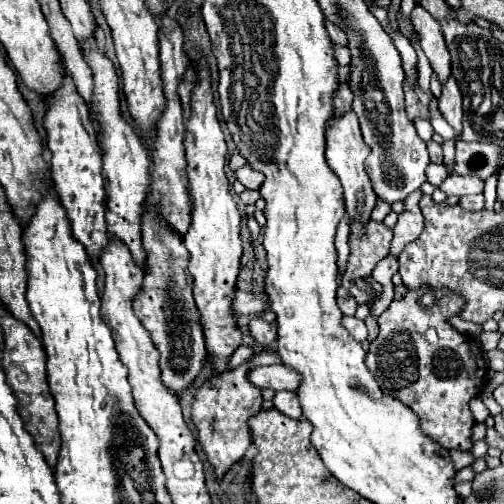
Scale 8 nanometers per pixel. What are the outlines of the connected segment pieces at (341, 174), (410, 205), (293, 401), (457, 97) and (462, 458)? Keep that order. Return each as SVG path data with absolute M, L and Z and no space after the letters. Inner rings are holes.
M340 84L340 90L334 96L334 106L336 106L334 120L328 124L328 134L326 134L326 160L344 188L344 200L346 200L346 212L348 212L350 226L354 220L360 220L360 224L366 224L372 208L376 206L378 196L376 196L370 176L366 172L366 158L370 156L372 150L368 148L368 144L364 144L364 138L362 138L362 132L358 126L358 118L352 110L352 94L348 90L348 84ZM358 194L362 194L362 208L358 208L358 204L360 204Z
M416 190L416 192L412 192L412 196L408 196L408 200L404 200L404 210L398 214L398 222L392 228L394 238L390 242L390 254L394 254L394 256L400 256L400 252L406 248L406 244L414 242L424 228L424 218L422 218L419 208L422 194L422 190Z
M276 392L274 396L274 408L278 412L282 412L288 418L302 418L302 410L298 404L298 396L296 392Z
M450 78L444 84L438 104L440 104L440 112L444 114L446 122L454 128L456 134L462 134L462 94L454 78Z
M451 450L450 458L452 458L452 464L456 470L464 468L470 465L472 460L475 460L474 456L469 451Z

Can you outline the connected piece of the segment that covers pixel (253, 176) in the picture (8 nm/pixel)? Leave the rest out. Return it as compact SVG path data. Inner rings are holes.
M248 164L240 170L236 170L236 178L248 188L248 190L258 190L260 184L264 182L264 176L260 172L254 172Z

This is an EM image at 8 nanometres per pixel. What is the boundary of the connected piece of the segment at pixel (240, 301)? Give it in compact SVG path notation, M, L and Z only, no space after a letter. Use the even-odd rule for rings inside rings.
M236 292L234 294L234 300L232 300L232 312L236 316L244 314L244 316L254 316L262 310L268 310L268 302L266 302L266 296L260 294L260 296L254 296L254 294L246 294L246 292Z

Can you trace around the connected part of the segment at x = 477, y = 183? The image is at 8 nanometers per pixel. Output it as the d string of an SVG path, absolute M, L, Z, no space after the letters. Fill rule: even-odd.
M448 176L440 186L438 186L446 196L466 196L466 194L480 194L484 190L484 182L474 176Z

